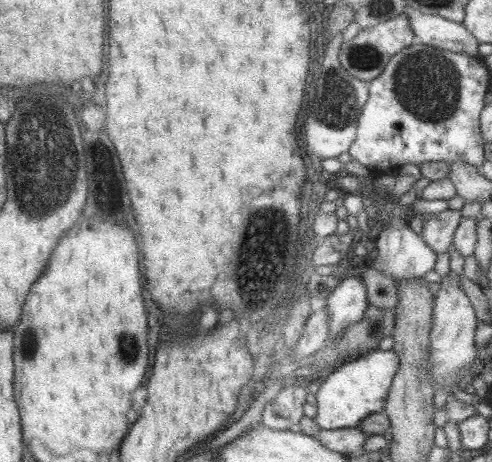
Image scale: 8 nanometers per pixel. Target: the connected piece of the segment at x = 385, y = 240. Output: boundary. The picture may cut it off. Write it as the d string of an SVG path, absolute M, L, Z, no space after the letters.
M394 218L388 225L383 226L375 241L377 254L370 264L370 268L378 270L393 278L423 277L425 272L433 269L435 253L429 248L423 239L408 227L404 218Z

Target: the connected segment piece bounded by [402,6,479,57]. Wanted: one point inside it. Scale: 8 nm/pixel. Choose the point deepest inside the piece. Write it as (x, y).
(434, 31)

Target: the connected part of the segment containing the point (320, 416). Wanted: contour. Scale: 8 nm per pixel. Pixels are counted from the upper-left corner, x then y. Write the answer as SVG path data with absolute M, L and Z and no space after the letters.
M373 349L337 365L322 379L314 394L317 400L314 422L319 429L356 428L370 414L382 412L399 360L390 350Z

